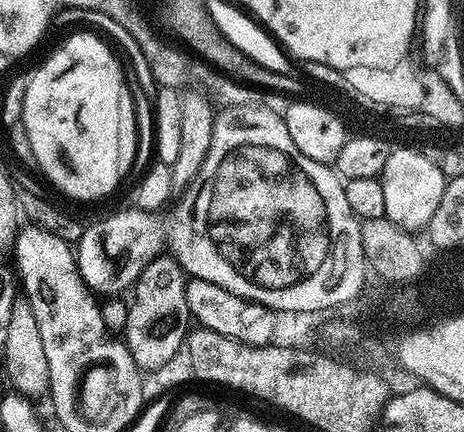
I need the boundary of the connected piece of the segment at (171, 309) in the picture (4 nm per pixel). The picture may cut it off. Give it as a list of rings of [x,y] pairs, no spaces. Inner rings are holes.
[[[163,255],[148,263],[133,284],[126,329],[122,332],[122,337],[141,372],[156,371],[166,365],[176,353],[181,352],[188,335],[188,323],[190,324],[184,293],[186,282],[185,272],[179,263],[172,256]]]

